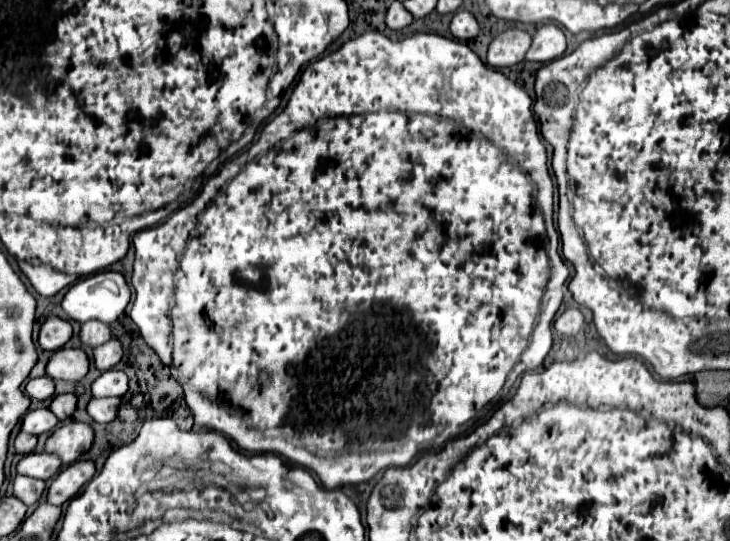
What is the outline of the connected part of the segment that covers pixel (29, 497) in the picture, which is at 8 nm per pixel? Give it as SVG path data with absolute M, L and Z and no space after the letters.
M16 475L16 479L14 479L14 497L18 497L26 505L34 505L40 499L44 487L46 487L46 483L40 481L40 479Z

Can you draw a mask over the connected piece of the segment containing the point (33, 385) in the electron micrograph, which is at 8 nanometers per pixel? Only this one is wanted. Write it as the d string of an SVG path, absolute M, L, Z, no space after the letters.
M48 377L30 379L26 383L26 393L28 393L28 397L32 397L36 401L46 401L54 395L54 381L48 379Z

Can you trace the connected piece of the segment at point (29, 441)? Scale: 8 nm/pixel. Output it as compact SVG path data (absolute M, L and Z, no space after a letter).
M20 431L16 441L14 441L14 447L16 447L16 453L20 453L20 455L32 453L34 447L36 447L36 437L34 435L26 435L24 431Z

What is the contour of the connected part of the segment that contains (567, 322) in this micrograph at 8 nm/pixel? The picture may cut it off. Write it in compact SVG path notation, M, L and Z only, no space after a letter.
M568 307L568 309L554 321L554 329L556 329L560 335L576 335L582 327L584 327L584 315L582 315L580 309L576 309L576 307Z

